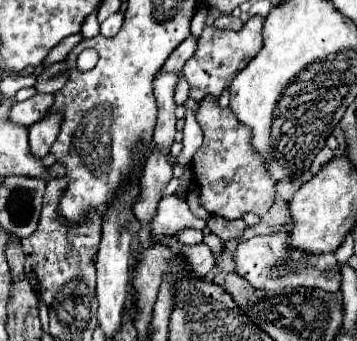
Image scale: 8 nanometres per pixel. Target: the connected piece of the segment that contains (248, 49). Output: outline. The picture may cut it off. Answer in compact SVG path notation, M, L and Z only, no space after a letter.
M252 16L238 32L232 30L216 30L214 26L206 26L200 40L198 50L186 62L182 74L190 82L190 98L202 100L204 96L218 98L224 88L230 86L234 76L262 50L262 18Z

